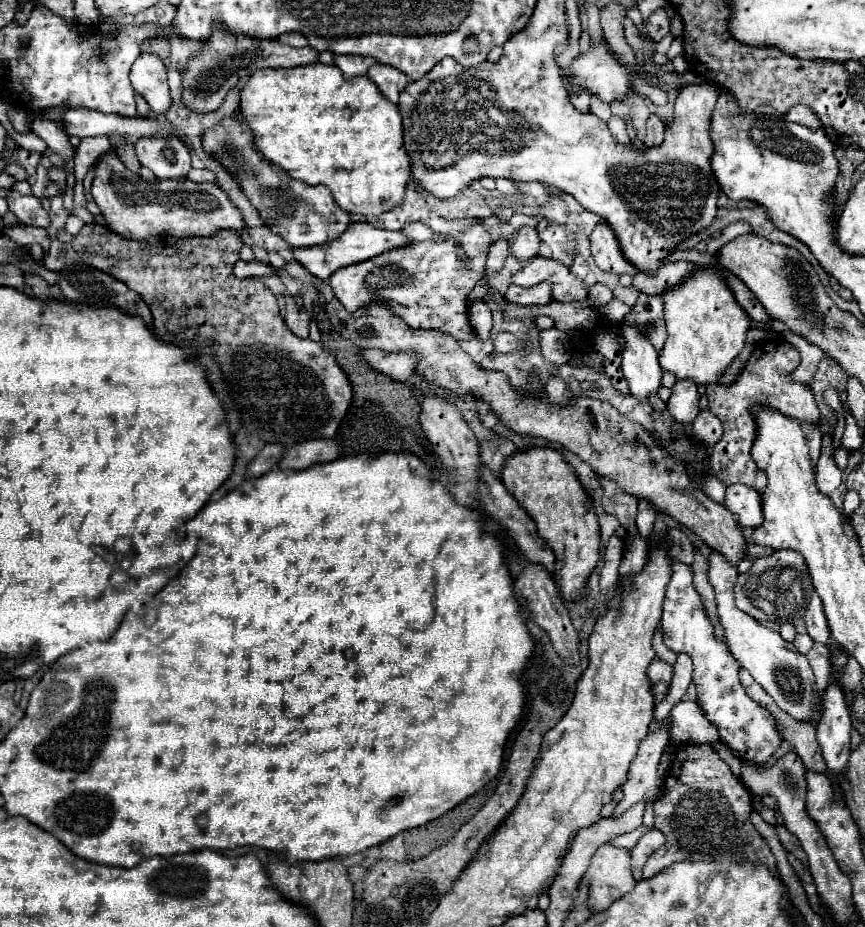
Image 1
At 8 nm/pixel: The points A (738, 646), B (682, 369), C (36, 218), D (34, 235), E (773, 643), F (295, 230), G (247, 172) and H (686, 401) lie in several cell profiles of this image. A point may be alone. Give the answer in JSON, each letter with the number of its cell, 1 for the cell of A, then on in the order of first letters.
{"A":1,"B":2,"C":3,"D":4,"E":1,"F":5,"G":5,"H":6}

